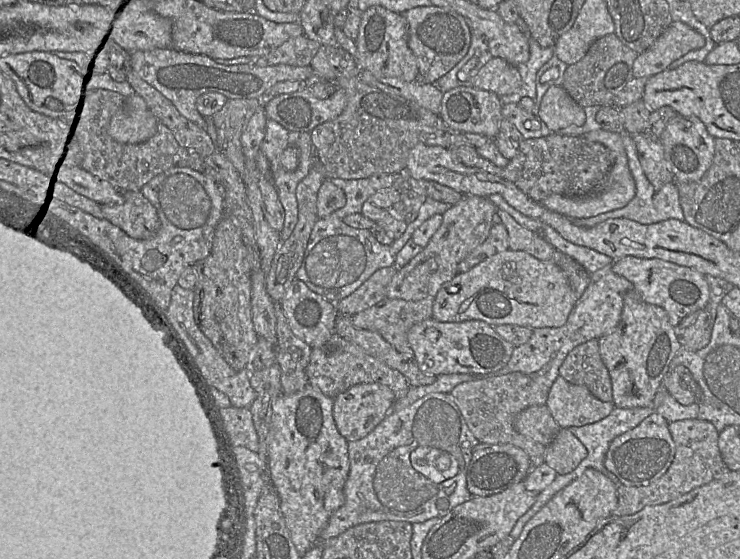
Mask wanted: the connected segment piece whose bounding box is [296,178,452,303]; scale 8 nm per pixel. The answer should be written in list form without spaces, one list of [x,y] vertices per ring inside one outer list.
[[[328,178],[328,180],[344,191],[346,204],[331,215],[318,219],[315,223],[296,279],[303,281],[313,292],[332,303],[337,303],[352,294],[377,270],[393,266],[397,254],[412,238],[413,233],[427,219],[435,214],[443,215],[452,206],[427,198],[417,218],[408,224],[403,235],[394,240],[391,245],[383,245],[378,242],[370,230],[356,229],[344,223],[346,216],[361,213],[364,202],[377,191],[371,185],[369,178],[352,180]]]

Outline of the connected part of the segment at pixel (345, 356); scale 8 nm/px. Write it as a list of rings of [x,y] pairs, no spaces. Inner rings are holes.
[[[338,333],[332,334],[322,345],[312,348],[306,374],[310,385],[333,399],[350,387],[360,383],[385,385],[393,391],[396,399],[404,397],[410,388],[410,384],[403,374],[369,355]]]

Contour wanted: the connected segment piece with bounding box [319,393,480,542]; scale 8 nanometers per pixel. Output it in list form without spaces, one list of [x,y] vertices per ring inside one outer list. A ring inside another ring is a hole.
[[[450,393],[428,394],[403,409],[389,412],[384,420],[378,424],[367,436],[357,441],[348,442],[350,470],[344,485],[345,502],[330,517],[327,525],[319,535],[319,541],[324,542],[328,539],[337,537],[347,529],[363,523],[379,521],[407,521],[414,524],[425,522],[431,518],[443,518],[456,506],[470,500],[473,497],[467,488],[467,469],[471,462],[473,448],[479,443],[479,440],[470,431]],[[440,499],[448,499],[449,505],[447,508],[438,508],[438,502]]]

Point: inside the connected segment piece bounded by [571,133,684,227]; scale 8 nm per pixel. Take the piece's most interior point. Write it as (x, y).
(650, 205)

